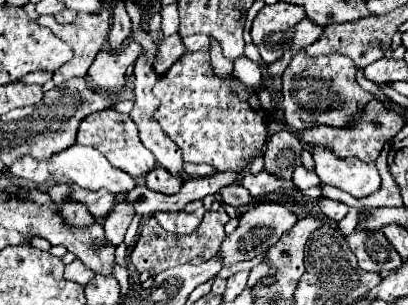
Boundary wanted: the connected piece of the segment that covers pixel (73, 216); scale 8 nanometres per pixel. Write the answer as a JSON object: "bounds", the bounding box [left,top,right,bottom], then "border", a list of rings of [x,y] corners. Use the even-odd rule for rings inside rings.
{"bounds":[62,201,94,227],"border":[[[66,201],[62,205],[62,217],[66,219],[66,223],[70,223],[70,227],[88,227],[94,223],[90,211],[86,211],[82,203],[74,203],[74,201]]]}

